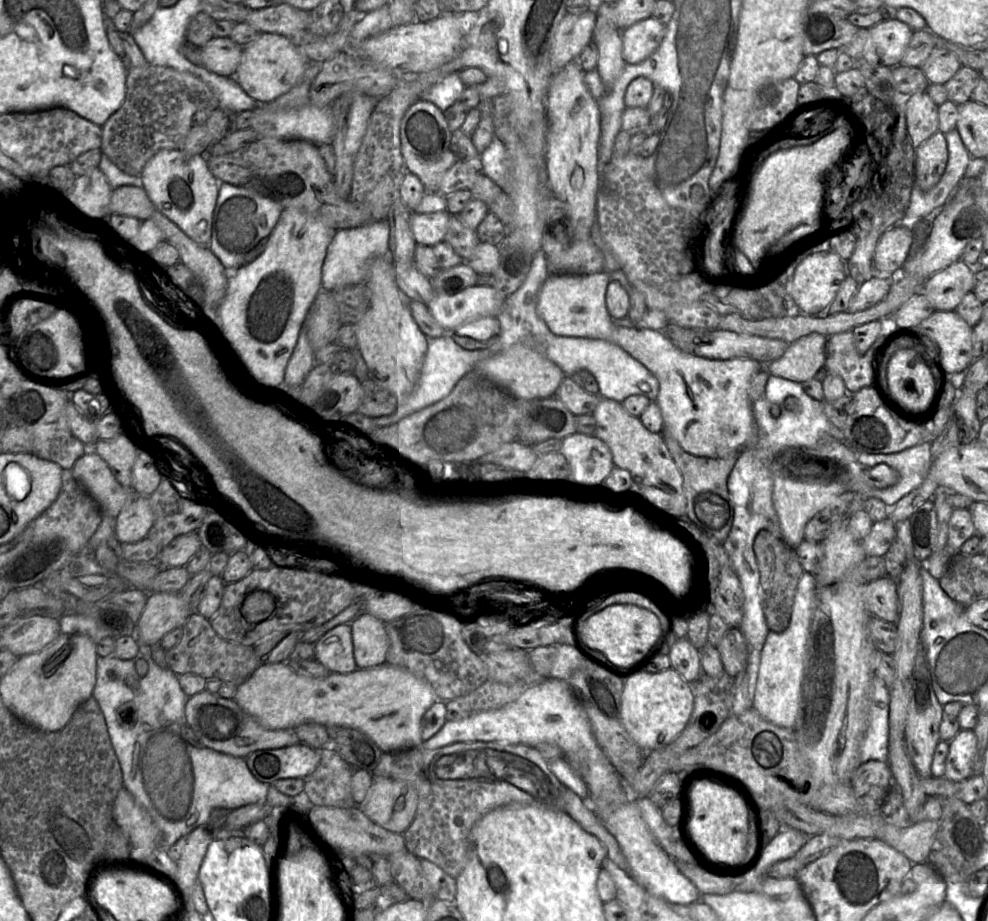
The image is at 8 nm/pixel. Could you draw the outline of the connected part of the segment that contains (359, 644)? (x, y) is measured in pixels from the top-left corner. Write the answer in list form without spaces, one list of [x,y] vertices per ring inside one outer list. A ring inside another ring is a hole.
[[[361,612],[351,622],[354,659],[358,669],[386,663],[388,636],[385,623],[368,612]]]

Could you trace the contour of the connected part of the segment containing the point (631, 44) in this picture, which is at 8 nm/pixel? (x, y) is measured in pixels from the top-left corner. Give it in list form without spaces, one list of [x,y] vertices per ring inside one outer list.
[[[653,17],[641,20],[621,32],[626,64],[637,64],[651,56],[666,34],[666,25]]]

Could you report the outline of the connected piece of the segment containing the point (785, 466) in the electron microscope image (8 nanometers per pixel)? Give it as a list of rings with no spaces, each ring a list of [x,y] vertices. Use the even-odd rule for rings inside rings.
[[[822,436],[812,448],[783,449],[770,460],[768,469],[773,482],[773,506],[782,537],[793,549],[804,541],[805,526],[819,511],[850,504],[854,501],[854,492],[888,488],[900,479],[899,472],[886,464],[870,467],[860,463],[855,450],[832,436]]]

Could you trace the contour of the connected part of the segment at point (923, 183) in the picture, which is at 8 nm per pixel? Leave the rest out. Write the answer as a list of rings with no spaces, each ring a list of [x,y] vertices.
[[[937,131],[915,150],[915,186],[932,189],[941,179],[948,162],[945,134]]]

